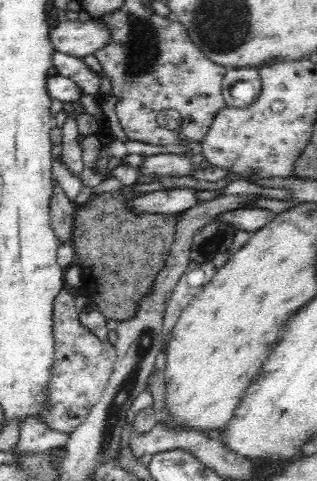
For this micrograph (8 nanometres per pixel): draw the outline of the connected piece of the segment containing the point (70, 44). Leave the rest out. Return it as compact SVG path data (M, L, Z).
M97 19L88 22L60 21L47 32L53 52L82 58L93 54L109 42L109 29Z

